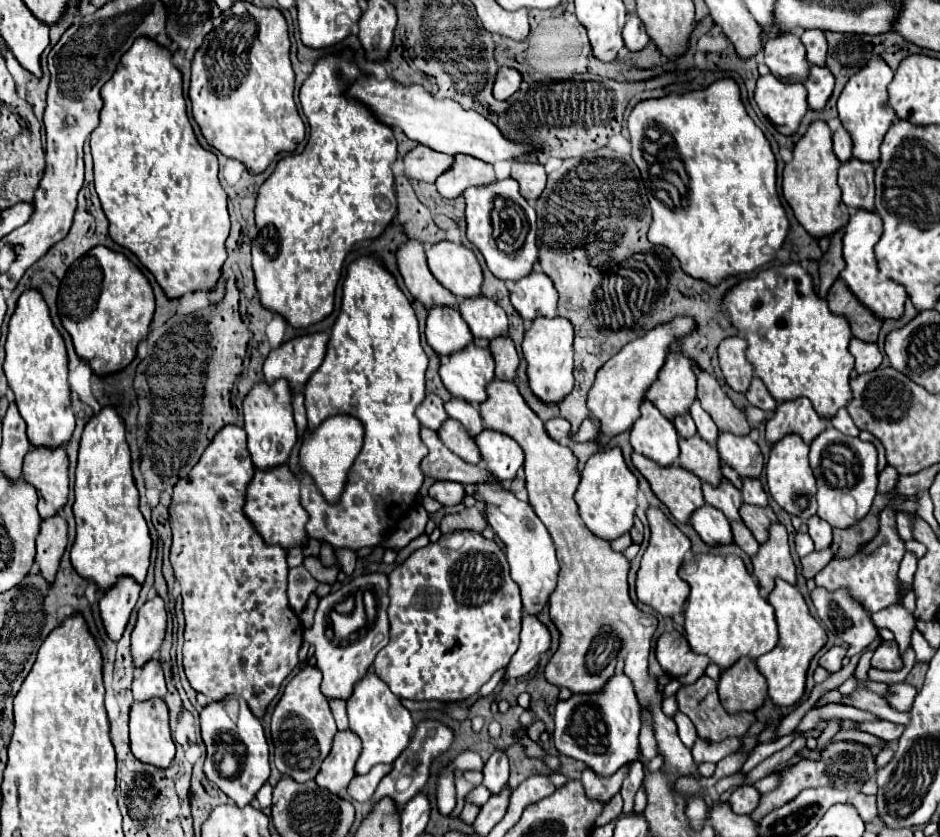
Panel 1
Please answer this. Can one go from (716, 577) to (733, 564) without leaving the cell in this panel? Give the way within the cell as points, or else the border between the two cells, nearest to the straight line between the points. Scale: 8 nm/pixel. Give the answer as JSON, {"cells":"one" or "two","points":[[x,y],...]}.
{"cells":"one","points":[[717,578]]}

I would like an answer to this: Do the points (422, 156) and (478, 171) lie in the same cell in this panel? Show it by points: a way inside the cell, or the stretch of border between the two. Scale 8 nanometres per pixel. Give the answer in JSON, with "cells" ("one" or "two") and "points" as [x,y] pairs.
{"cells":"two","points":[[435,184],[435,181],[443,173],[446,173],[446,170],[453,168],[455,157]]}

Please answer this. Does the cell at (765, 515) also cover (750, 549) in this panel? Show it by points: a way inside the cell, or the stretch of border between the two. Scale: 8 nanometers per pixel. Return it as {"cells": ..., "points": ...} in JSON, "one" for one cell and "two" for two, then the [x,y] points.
{"cells":"two","points":[[740,520],[743,520],[743,523],[745,523],[745,525],[749,528],[749,531],[753,534],[753,537],[755,537],[755,539],[760,544]]}

